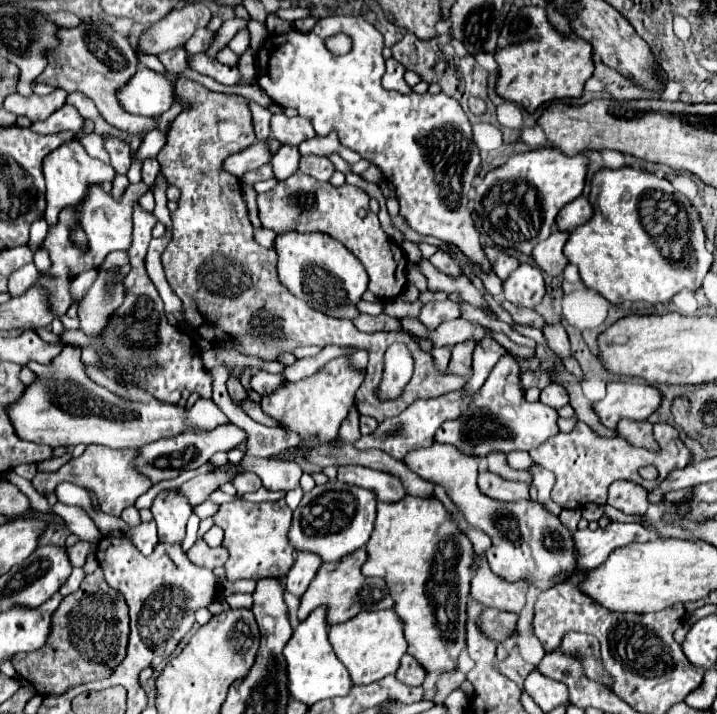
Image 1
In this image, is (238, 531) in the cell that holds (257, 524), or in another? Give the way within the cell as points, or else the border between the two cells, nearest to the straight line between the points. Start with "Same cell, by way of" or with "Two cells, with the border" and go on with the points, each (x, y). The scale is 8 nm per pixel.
Same cell, by way of (252, 532)

